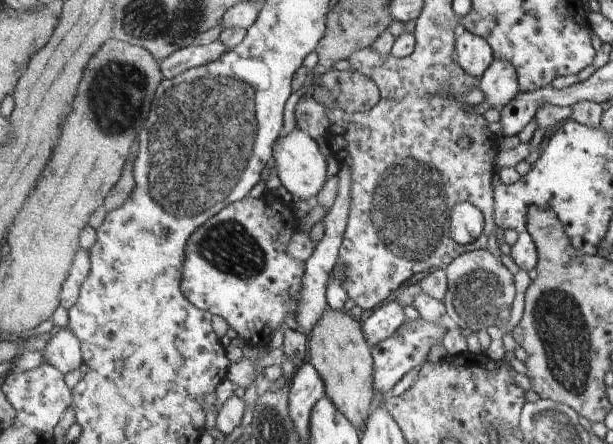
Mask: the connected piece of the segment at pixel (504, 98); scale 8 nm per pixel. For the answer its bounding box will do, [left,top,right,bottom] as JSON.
[478,59,521,112]

